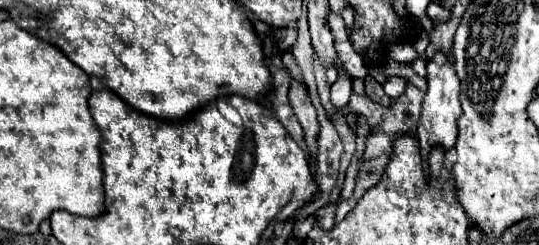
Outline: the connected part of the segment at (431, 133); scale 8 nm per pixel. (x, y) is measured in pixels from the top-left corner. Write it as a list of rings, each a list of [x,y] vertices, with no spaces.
[[[437,50],[433,54],[433,58],[427,62],[427,94],[423,100],[423,110],[421,110],[421,118],[419,118],[419,126],[417,126],[417,140],[421,144],[421,158],[423,158],[425,170],[427,170],[427,156],[429,156],[431,146],[441,144],[445,150],[455,146],[457,118],[461,114],[459,86],[461,86],[461,82],[457,78],[455,64],[443,50]]]

